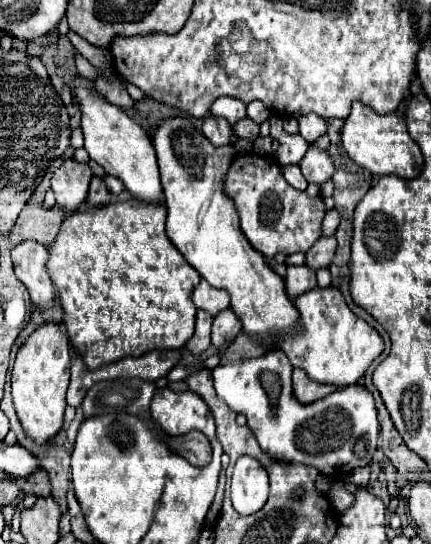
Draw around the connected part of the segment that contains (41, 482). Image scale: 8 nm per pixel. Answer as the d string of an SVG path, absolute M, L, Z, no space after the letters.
M38 469L38 473L32 473L28 479L22 481L22 491L26 495L36 495L36 497L44 497L50 495L52 487L50 487L50 477L46 475L46 471Z

